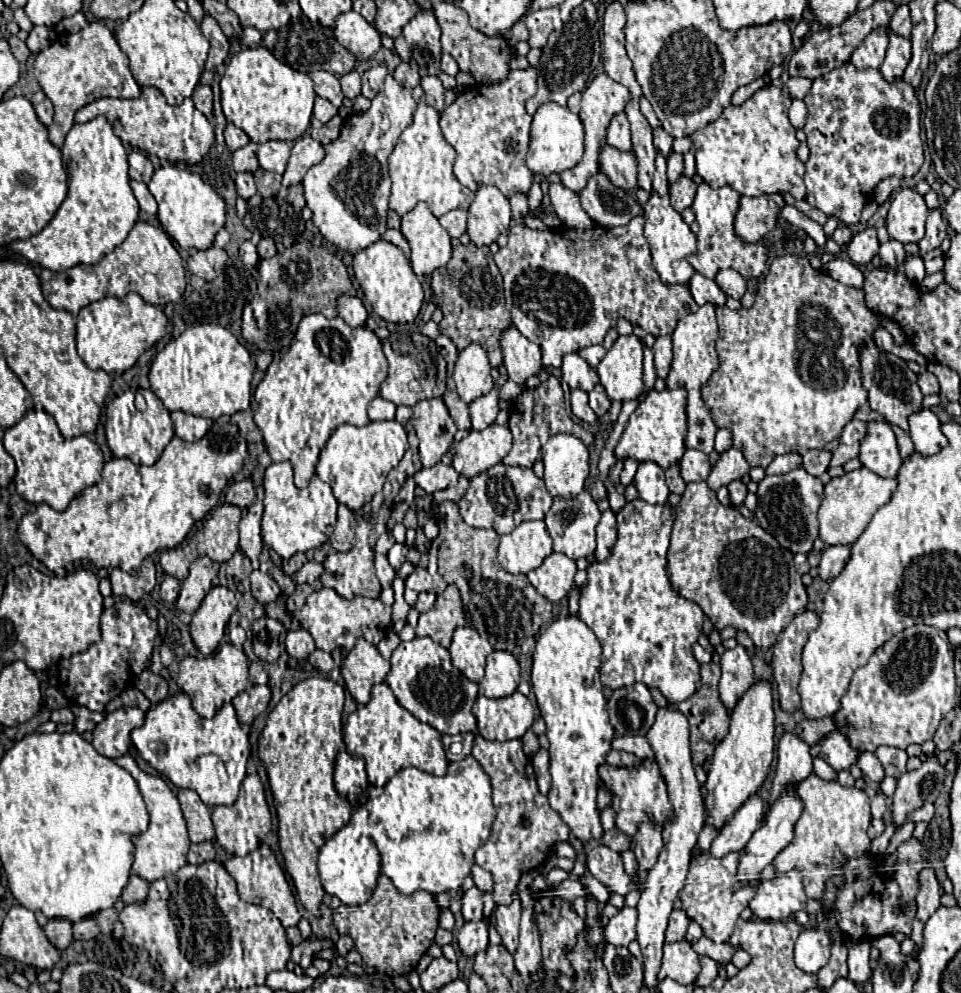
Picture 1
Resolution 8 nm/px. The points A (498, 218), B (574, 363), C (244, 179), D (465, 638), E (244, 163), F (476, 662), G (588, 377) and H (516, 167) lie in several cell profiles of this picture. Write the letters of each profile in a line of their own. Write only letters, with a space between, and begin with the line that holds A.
A
B G
C
D F
E
H

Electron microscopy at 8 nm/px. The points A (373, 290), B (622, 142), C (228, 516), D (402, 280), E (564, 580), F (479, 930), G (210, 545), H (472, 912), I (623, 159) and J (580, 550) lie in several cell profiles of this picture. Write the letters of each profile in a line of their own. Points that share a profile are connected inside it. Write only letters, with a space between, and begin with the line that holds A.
A D
B
C G
E
F
H
I
J

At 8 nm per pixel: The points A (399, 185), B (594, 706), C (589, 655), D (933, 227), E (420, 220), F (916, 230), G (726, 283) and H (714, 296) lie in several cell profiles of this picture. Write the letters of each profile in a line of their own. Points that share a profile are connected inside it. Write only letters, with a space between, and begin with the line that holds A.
A
B C
D
E
F
G
H

